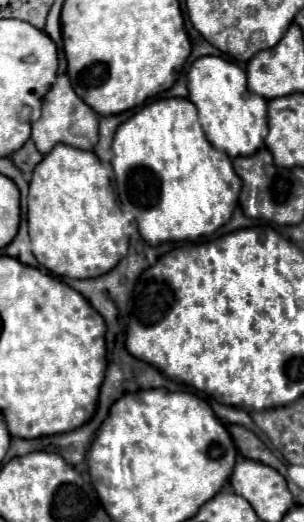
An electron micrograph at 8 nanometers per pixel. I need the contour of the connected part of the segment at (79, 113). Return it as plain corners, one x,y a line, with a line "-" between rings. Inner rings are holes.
58,76
56,84
44,96
42,116
32,122
32,140
40,154
48,154
56,144
68,144
80,150
92,150
98,140
98,114
88,108
72,90
68,76

